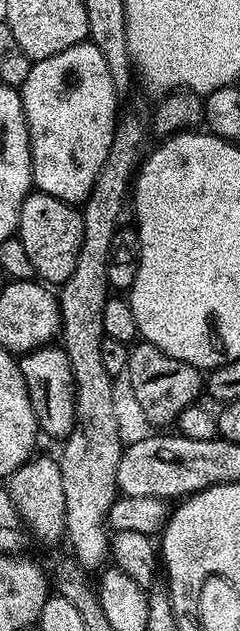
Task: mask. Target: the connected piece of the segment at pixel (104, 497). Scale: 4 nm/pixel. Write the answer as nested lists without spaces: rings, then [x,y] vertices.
[[[124,117],[117,123],[116,131],[114,132],[114,140],[110,144],[110,156],[106,156],[106,164],[102,164],[102,172],[98,172],[98,176],[94,180],[92,190],[88,193],[87,198],[82,203],[82,213],[84,219],[82,220],[82,248],[78,252],[78,264],[74,264],[74,272],[70,272],[70,276],[59,287],[58,301],[60,304],[60,321],[62,323],[62,348],[66,352],[66,356],[72,365],[72,374],[76,377],[76,424],[72,427],[67,438],[63,439],[62,446],[64,451],[58,454],[58,461],[60,463],[60,471],[62,472],[62,496],[66,496],[66,524],[64,529],[66,531],[66,542],[72,545],[71,557],[74,559],[77,566],[80,566],[85,572],[91,570],[99,571],[101,567],[109,561],[110,558],[110,527],[108,523],[108,514],[111,512],[111,506],[116,502],[118,497],[118,487],[116,484],[116,473],[118,472],[118,460],[120,459],[120,452],[122,449],[121,442],[118,436],[118,423],[114,416],[113,409],[113,393],[111,391],[113,375],[106,372],[106,368],[102,368],[102,348],[100,342],[105,338],[104,329],[102,328],[102,308],[106,308],[106,300],[110,296],[110,287],[108,284],[108,277],[106,276],[106,264],[110,256],[110,240],[114,240],[114,232],[118,228],[118,223],[121,221],[120,213],[124,210],[124,202],[126,206],[126,199],[130,194],[130,183],[133,181],[134,175],[138,170],[138,163],[141,161],[142,153],[140,154],[139,146],[144,142],[144,130],[146,134],[146,126],[139,122],[136,118]]]

